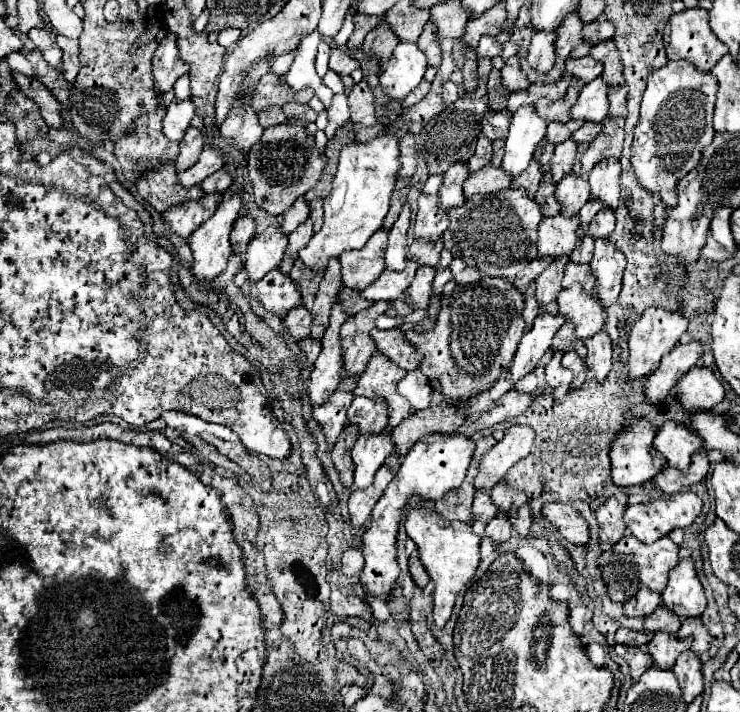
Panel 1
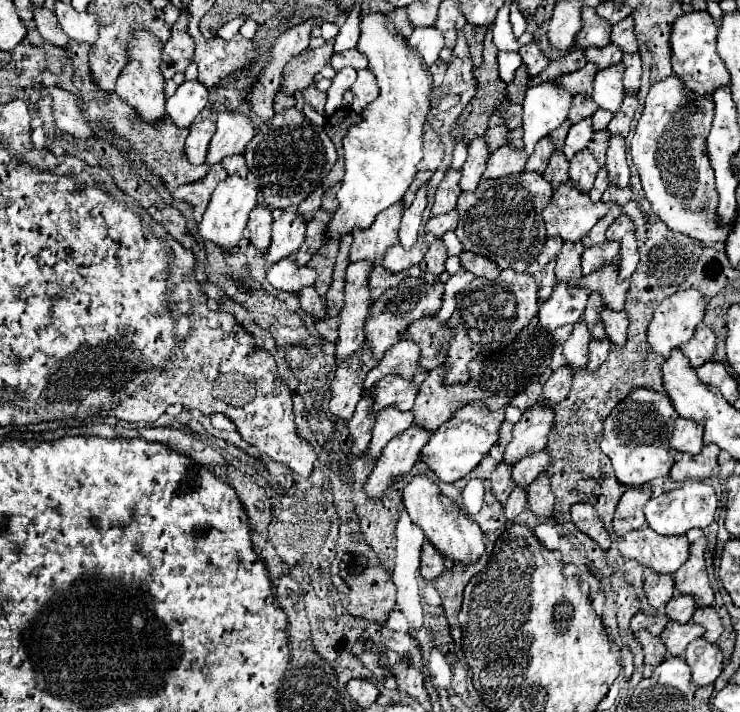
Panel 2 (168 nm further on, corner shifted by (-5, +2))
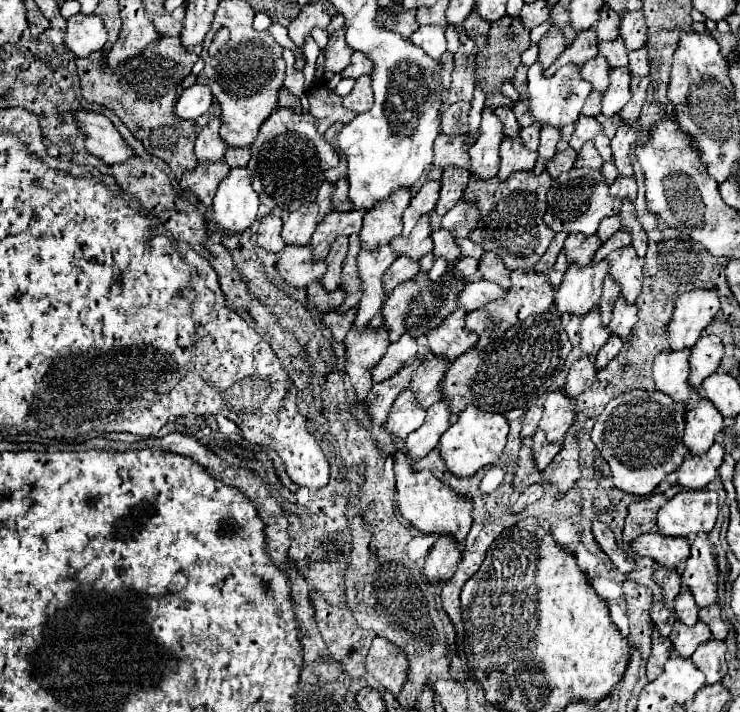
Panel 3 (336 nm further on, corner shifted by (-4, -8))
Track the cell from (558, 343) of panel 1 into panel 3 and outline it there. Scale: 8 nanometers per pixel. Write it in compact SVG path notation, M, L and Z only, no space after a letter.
M607 276L605 278L605 286L603 286L603 296L601 296L601 302L599 302L601 312L607 314L607 316L603 316L605 322L609 322L611 312L613 312L613 304L615 304L615 300L619 296L621 296L621 286L613 280L613 276Z

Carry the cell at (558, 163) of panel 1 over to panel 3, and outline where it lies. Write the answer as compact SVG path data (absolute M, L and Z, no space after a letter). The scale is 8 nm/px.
M579 116L577 120L577 128L571 136L571 148L573 150L581 150L581 146L587 142L587 140L593 140L599 132L601 132L601 124L593 118L593 116Z

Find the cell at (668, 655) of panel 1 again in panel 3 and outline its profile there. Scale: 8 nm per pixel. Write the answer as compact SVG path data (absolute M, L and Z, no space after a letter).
M701 620L695 626L685 626L683 622L675 622L671 634L669 634L675 652L681 658L691 658L691 654L697 650L699 644L711 640L711 630Z

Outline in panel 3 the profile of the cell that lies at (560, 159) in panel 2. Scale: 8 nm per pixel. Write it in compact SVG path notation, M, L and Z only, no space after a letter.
M567 148L563 152L557 152L553 156L553 160L547 164L547 172L551 174L551 178L557 178L557 174L567 172L569 168L573 168L575 160L577 160L577 152L573 148Z

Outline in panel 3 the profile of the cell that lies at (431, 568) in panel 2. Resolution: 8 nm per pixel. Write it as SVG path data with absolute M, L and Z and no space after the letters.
M439 538L435 542L435 546L429 550L429 556L425 560L425 576L431 582L439 582L439 580L449 580L463 556L463 548L461 544L453 542L453 538Z

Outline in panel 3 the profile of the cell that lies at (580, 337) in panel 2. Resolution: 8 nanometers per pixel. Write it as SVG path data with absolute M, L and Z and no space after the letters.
M593 308L581 320L581 350L583 350L583 354L597 356L597 352L603 348L607 338L609 338L609 326L605 326L601 322L601 310Z

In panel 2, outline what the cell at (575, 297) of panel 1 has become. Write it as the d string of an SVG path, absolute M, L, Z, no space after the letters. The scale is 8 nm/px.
M604 264L600 270L582 276L578 288L588 288L590 292L598 292L604 308L614 308L614 312L620 312L624 308L628 280L620 282L616 270L618 270L616 264Z

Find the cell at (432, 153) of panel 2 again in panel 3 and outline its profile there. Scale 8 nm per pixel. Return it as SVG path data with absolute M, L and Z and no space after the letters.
M439 136L435 140L435 160L433 164L439 168L445 166L459 166L459 168L469 168L469 154L465 150L467 136Z

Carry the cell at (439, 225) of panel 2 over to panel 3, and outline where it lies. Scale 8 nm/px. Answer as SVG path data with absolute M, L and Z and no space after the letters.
M459 200L441 220L441 226L451 230L457 238L469 238L473 230L479 224L479 214L477 214L477 204Z

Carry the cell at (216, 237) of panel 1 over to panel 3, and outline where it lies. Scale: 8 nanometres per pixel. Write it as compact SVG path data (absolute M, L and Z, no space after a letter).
M233 168L213 198L215 220L229 232L243 232L257 218L259 198L251 186L249 168Z

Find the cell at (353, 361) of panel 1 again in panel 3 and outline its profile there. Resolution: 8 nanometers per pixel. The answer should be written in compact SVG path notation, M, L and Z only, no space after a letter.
M453 270L445 272L439 280L431 280L427 272L419 272L415 278L401 282L391 294L383 308L383 324L389 328L391 342L397 342L405 332L411 336L427 334L437 328L453 310L457 310L457 298L465 288L465 280Z

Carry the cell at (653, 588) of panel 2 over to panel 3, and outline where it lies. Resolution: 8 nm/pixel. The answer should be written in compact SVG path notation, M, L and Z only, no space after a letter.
M659 566L655 570L655 582L663 588L663 596L667 604L675 602L675 596L681 592L681 576L677 570L669 570L667 566Z

